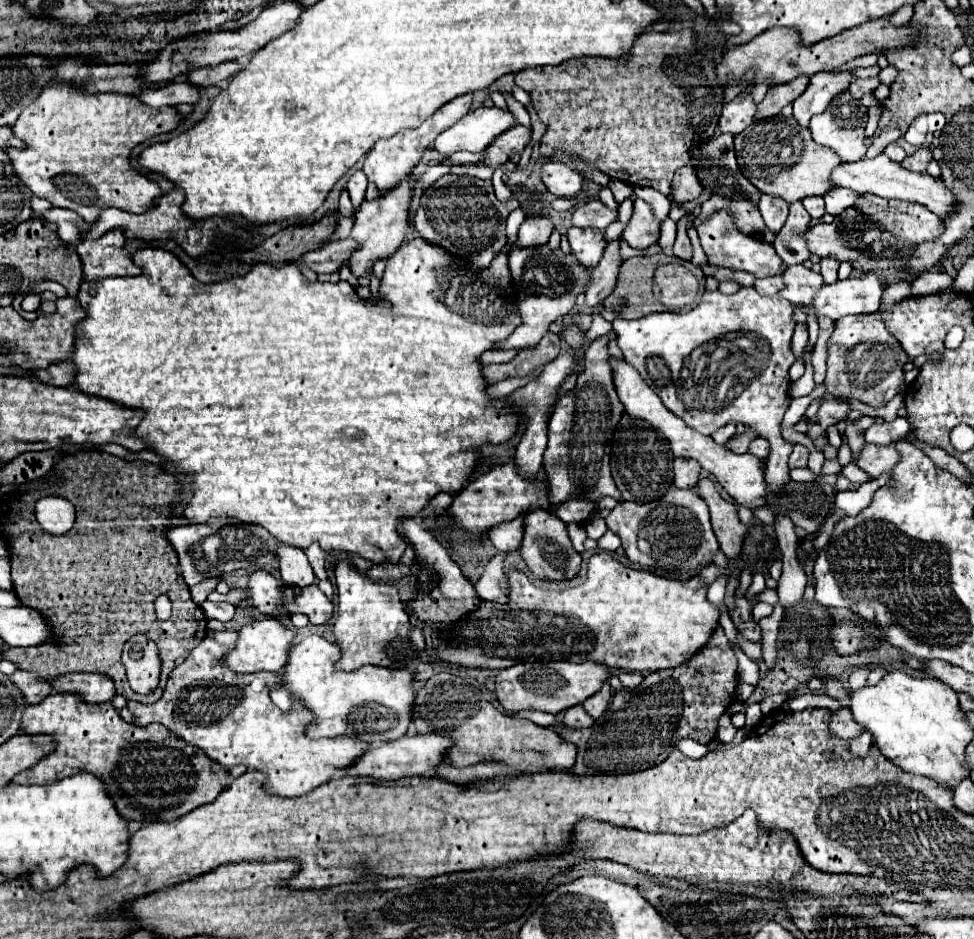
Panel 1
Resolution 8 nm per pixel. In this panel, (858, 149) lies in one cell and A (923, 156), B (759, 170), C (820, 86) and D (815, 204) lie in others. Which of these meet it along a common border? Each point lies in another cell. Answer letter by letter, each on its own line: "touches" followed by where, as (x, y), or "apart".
A: apart
B: touches (824, 145)
C: touches (827, 107)
D: apart

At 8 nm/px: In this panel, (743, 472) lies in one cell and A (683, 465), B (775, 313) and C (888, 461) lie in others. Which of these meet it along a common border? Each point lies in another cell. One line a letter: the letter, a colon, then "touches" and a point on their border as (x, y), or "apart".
A: touches (691, 459)
B: touches (663, 402)
C: apart

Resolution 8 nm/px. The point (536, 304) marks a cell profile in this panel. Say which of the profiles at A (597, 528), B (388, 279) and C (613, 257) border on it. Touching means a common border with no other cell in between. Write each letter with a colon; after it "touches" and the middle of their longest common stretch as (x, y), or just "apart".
A: apart
B: touches (514, 327)
C: touches (587, 280)

